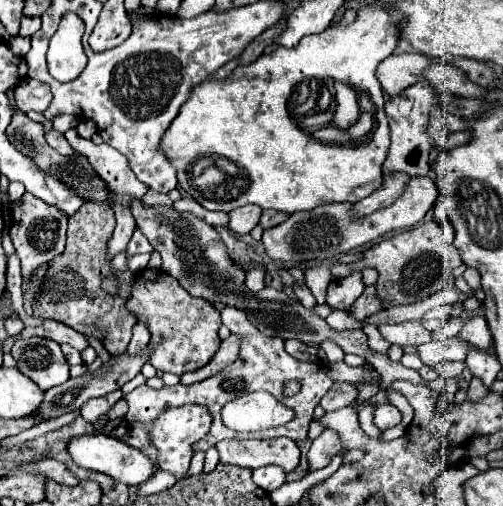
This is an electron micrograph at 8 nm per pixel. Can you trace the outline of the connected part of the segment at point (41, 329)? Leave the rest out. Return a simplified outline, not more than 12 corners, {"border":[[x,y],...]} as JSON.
{"border":[[56,320],[24,328],[22,338],[44,336],[76,350],[88,346],[86,338]]}

